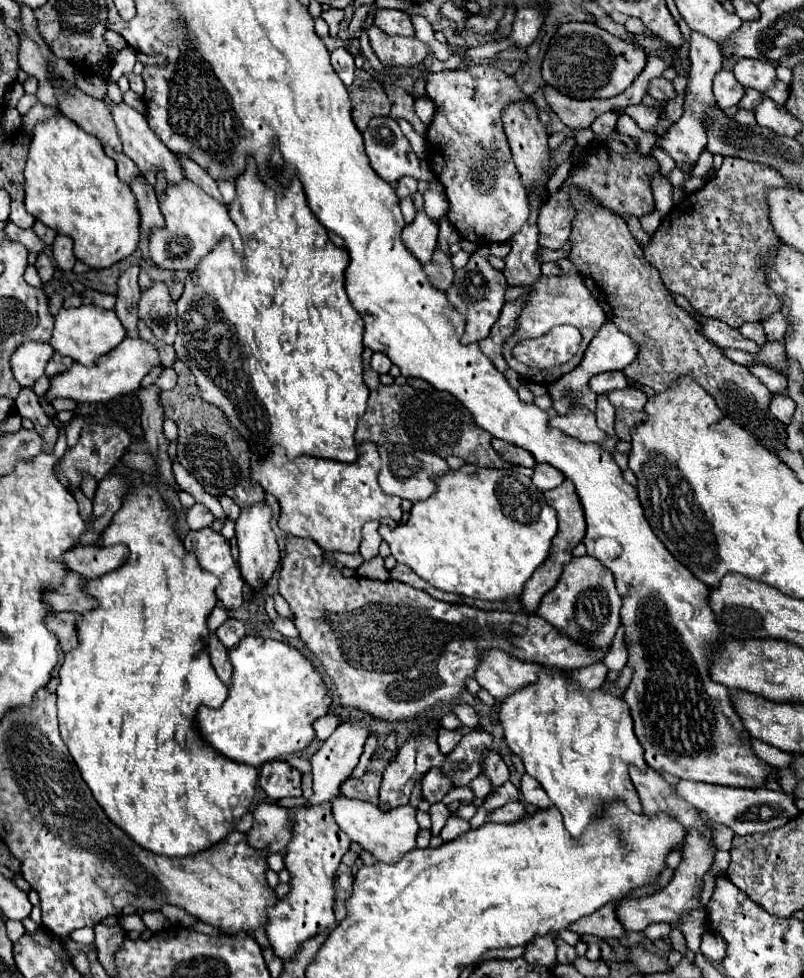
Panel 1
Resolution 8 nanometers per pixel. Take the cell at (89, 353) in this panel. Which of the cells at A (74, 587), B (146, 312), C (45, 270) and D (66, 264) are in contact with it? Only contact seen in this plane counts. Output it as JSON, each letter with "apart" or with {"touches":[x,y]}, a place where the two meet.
{"A":"apart","B":"apart","C":"apart","D":"apart"}

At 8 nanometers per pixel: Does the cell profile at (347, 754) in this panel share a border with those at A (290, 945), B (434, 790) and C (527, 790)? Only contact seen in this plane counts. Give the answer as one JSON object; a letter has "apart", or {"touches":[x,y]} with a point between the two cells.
{"A":{"touches":[318,804]},"B":"apart","C":"apart"}

